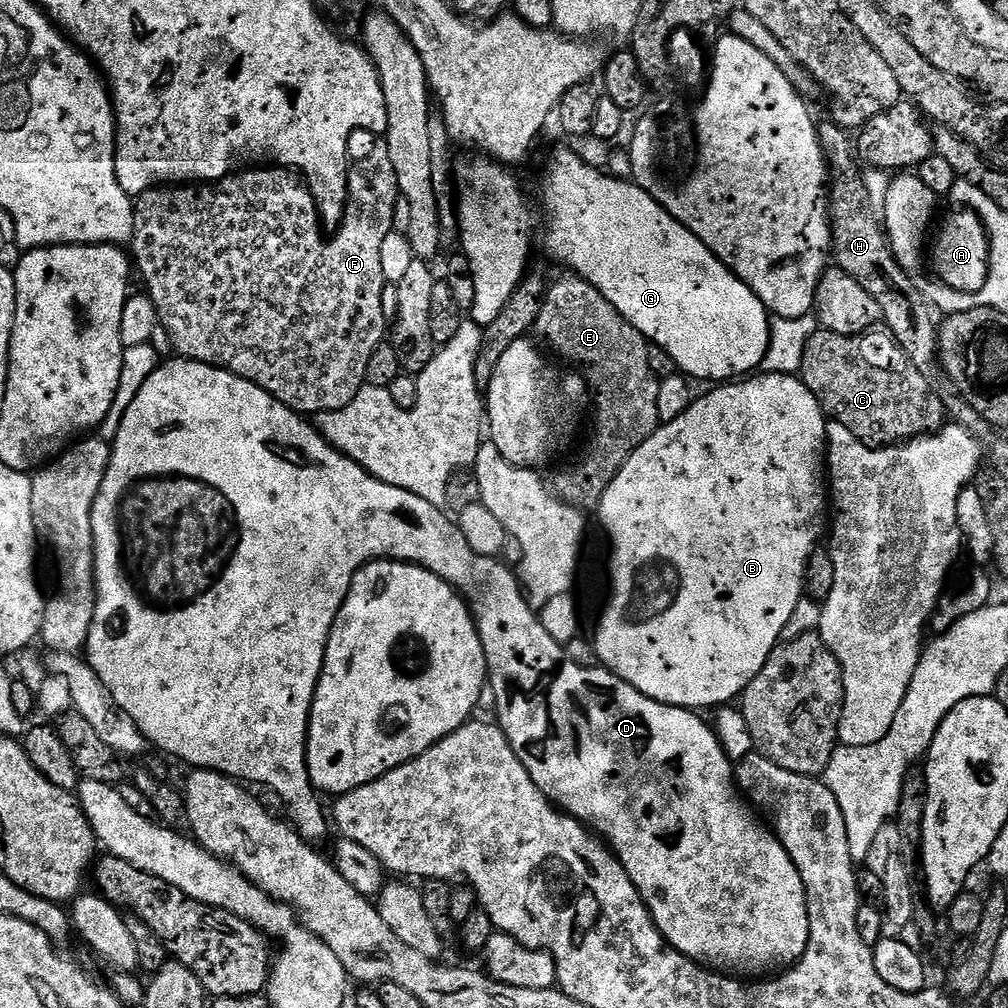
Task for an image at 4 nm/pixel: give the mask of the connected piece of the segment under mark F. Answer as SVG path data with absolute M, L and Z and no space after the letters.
M376 138L372 144L372 148L368 148L360 157L353 159L350 164L348 173L348 205L344 211L344 223L336 229L331 238L326 238L326 233L320 222L320 212L316 209L316 203L312 197L312 189L306 183L303 175L297 174L293 169L281 168L279 166L256 166L251 170L240 170L231 176L224 176L221 180L211 182L188 182L183 186L161 186L159 188L151 188L142 193L135 201L132 210L132 239L130 241L130 256L140 267L140 272L144 275L144 284L146 294L154 302L156 307L156 319L159 327L168 331L168 336L172 339L172 344L177 348L179 355L185 360L197 360L203 364L213 364L216 368L225 368L227 372L232 372L235 376L246 378L250 382L254 382L258 386L262 386L262 390L266 390L278 402L282 402L287 408L294 409L295 412L301 414L315 414L317 412L329 412L330 410L342 410L342 406L346 406L350 402L354 402L356 395L360 393L360 389L366 383L366 366L370 366L370 354L374 354L374 350L378 350L380 344L386 340L386 320L384 324L384 288L386 289L386 281L382 274L382 242L386 242L386 234L394 231L392 224L396 220L396 203L401 203L400 187L398 186L398 178L394 174L394 162L390 162L390 150L388 149L387 139Z

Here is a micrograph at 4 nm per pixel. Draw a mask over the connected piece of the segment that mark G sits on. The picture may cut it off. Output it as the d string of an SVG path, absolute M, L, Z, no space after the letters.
M560 148L552 156L552 161L548 164L548 173L544 176L544 208L548 211L548 252L560 264L565 264L565 269L580 275L583 280L588 280L590 286L594 286L651 343L658 345L662 350L670 354L670 358L676 363L677 369L683 375L696 380L716 380L712 382L732 382L737 378L747 377L755 373L763 365L764 355L770 342L770 313L762 306L762 302L750 290L750 286L743 284L729 268L718 259L708 247L702 243L689 228L683 228L670 213L666 211L664 205L660 203L655 195L651 196L644 188L639 188L636 182L629 180L619 180L607 171L596 169L592 164L584 164L584 160L576 152L571 152L568 148Z

